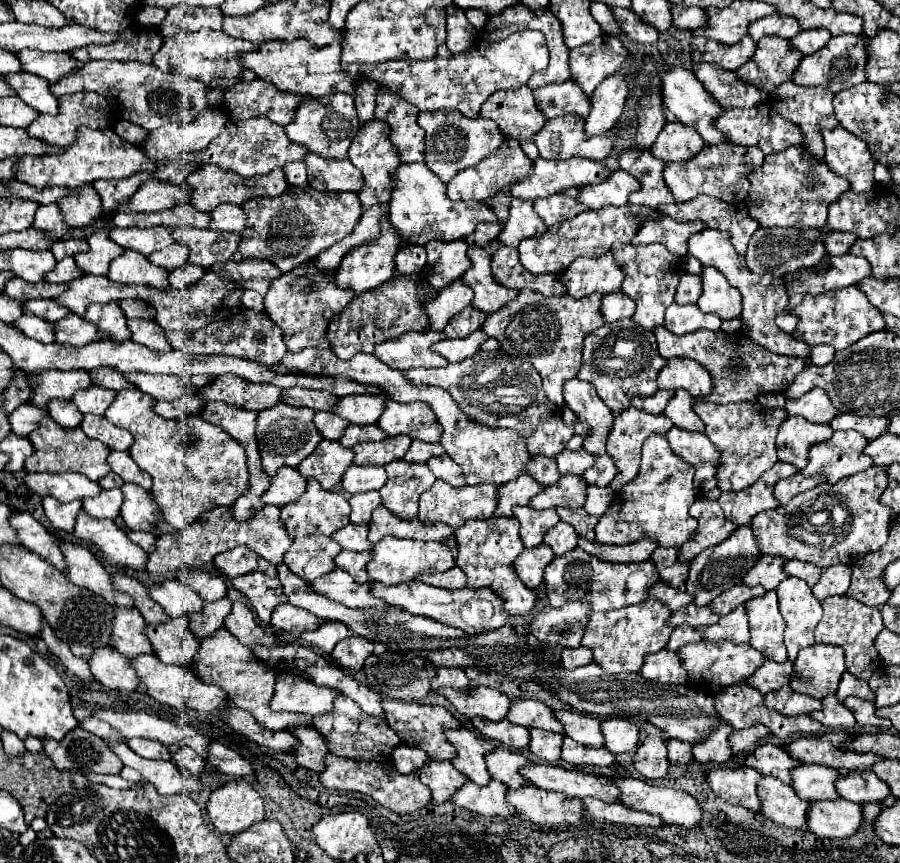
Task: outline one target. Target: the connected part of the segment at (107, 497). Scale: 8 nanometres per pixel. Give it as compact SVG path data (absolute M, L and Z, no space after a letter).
M112 488L112 490L102 490L100 496L96 498L84 498L84 510L94 516L94 518L110 518L114 520L120 514L120 506L124 502L122 490L120 488Z

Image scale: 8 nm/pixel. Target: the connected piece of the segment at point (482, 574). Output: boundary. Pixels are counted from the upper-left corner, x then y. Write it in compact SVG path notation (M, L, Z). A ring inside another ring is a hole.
M488 518L488 520L466 520L456 530L458 556L456 566L462 568L468 576L470 588L492 588L504 600L504 612L512 618L526 618L536 610L538 596L534 590L528 590L524 582L520 582L514 560L522 554L524 544L518 534L520 522L516 518Z

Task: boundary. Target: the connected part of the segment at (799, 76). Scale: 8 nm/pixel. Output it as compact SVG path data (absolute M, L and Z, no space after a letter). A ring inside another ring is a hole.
M862 34L832 36L828 46L824 46L824 50L818 50L816 54L802 58L792 80L800 86L824 86L832 92L840 92L866 82L866 60L868 60L868 38L862 38ZM838 60L840 60L840 68L838 68Z

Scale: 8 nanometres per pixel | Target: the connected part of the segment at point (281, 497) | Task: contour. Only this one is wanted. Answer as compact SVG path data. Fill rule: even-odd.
M282 466L272 478L272 486L264 494L264 504L286 506L288 502L300 498L306 490L306 478L300 476L296 468Z

